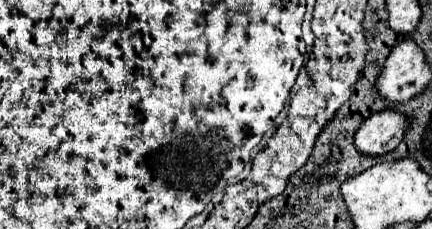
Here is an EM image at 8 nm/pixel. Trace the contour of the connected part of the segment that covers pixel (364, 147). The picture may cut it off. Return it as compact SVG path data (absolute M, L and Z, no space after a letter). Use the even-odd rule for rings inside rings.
M386 108L360 124L354 134L354 146L364 156L384 156L400 144L406 128L408 120L400 112Z

